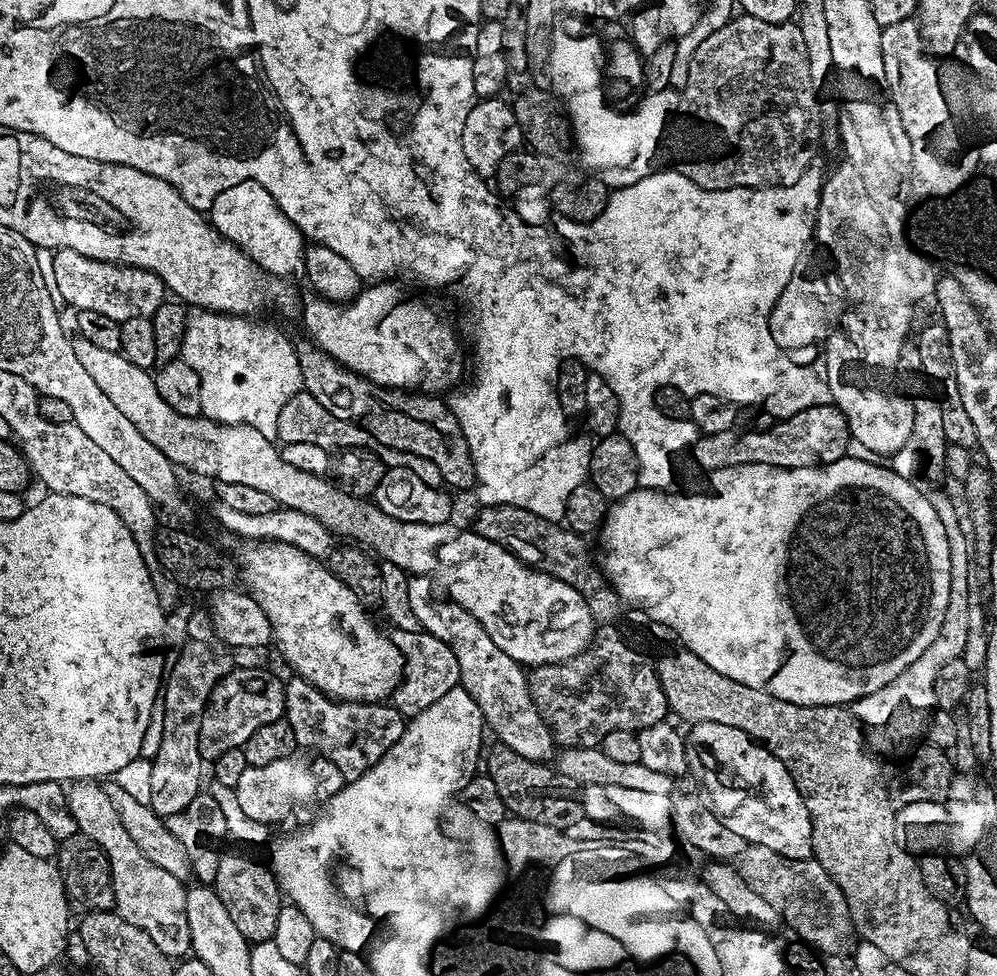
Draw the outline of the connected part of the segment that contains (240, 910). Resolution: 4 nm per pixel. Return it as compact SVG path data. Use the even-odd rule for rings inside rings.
M226 852L217 859L214 885L218 898L222 898L222 906L226 906L234 926L238 926L253 945L271 940L274 926L278 926L278 910L282 907L282 889L271 867L264 865L263 868L258 861L240 852Z

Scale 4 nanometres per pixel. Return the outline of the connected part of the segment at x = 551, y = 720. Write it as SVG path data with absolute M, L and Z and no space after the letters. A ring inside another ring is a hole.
M601 627L591 644L574 658L560 664L537 664L527 673L534 706L561 749L599 748L602 738L614 730L639 734L643 728L665 723L669 715L653 657L636 648L635 642L618 629Z

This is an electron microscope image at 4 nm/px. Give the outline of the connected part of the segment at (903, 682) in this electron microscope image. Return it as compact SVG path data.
M940 488L927 489L926 492L930 506L934 506L934 511L938 513L938 518L942 522L942 527L946 529L946 542L950 542L950 602L946 602L946 618L942 618L942 630L938 630L938 638L926 646L922 658L914 662L890 686L882 686L882 690L874 690L874 694L866 694L861 700L851 705L852 713L856 715L856 720L861 728L866 730L866 740L873 749L880 750L883 744L896 744L899 740L911 741L916 731L925 727L930 713L936 708L934 698L934 678L938 678L938 670L946 666L946 662L961 659L968 648L968 635L972 632L972 604L968 601L968 575L972 572L973 549L970 547L970 536L964 533L964 524L960 521L960 512L956 509L951 498Z

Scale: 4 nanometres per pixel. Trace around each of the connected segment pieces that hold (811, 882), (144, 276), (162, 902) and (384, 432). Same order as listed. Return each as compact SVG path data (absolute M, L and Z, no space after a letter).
M753 844L738 858L739 872L759 897L766 898L783 923L801 936L803 943L821 948L824 954L844 954L853 947L850 905L834 878L816 859L795 860L766 846Z
M58 248L51 253L54 262L54 282L58 282L58 297L68 304L73 304L76 310L98 310L98 314L106 314L106 318L125 320L126 318L138 318L139 316L151 317L158 306L166 298L164 284L154 274L145 268L131 268L128 264L107 264L105 260L88 258L86 254L78 254L73 248Z
M76 782L67 789L66 803L70 814L76 820L79 835L90 838L106 854L112 871L112 885L116 903L114 911L130 926L138 926L150 938L154 938L154 946L162 950L162 954L173 958L184 958L192 947L190 926L186 922L186 884L174 878L162 866L154 866L146 854L134 846L130 834L126 834L126 826L118 818L114 810L114 802L106 794L104 788L96 782Z
M307 347L299 349L304 388L314 398L318 398L318 402L322 402L322 406L326 406L334 418L360 425L373 441L377 440L384 448L409 452L434 462L440 471L441 481L445 485L449 484L449 489L468 488L476 484L470 446L466 446L458 418L454 418L452 409L443 399L416 390L377 388L356 372L343 368L337 360L330 359L321 348Z

